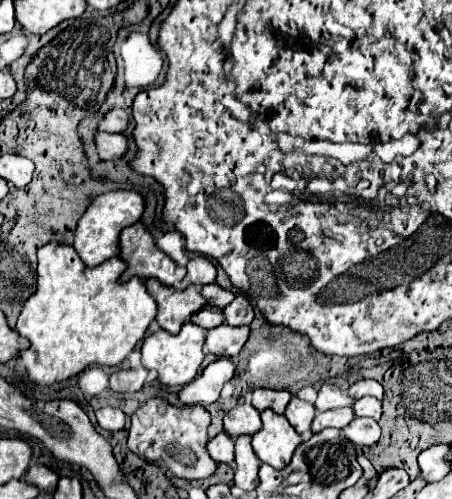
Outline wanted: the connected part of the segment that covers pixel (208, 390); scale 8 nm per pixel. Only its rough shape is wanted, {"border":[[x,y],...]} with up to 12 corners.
{"border":[[230,358],[208,364],[186,384],[182,404],[212,404],[236,366]]}

